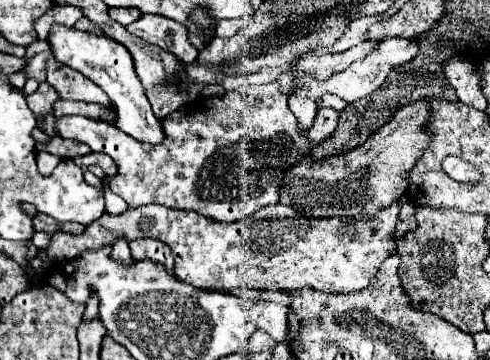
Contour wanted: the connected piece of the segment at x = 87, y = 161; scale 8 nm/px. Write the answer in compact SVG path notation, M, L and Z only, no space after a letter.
M92 152L85 156L76 157L73 161L83 169L89 165L98 164L109 177L114 176L118 171L117 165L112 158L104 153Z

